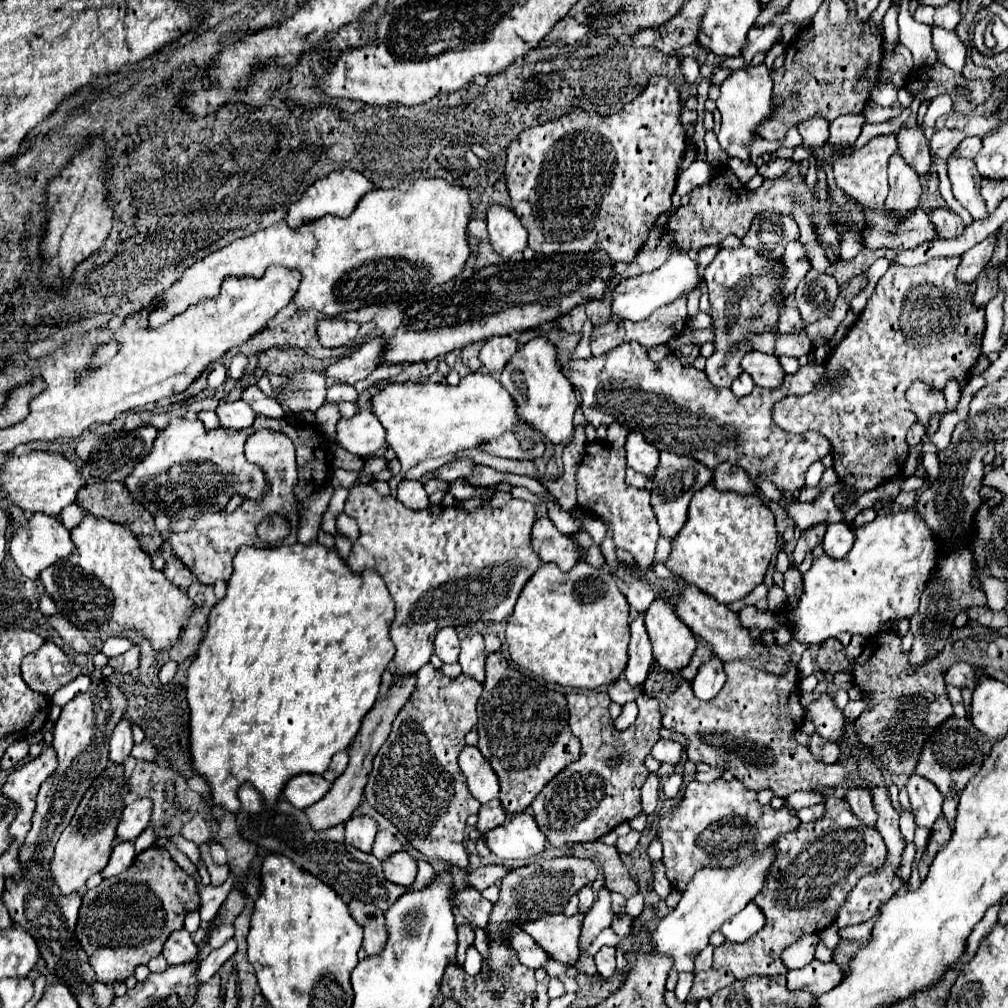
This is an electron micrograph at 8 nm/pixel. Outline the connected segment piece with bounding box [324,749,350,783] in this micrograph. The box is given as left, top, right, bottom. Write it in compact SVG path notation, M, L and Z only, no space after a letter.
M344 749L342 753L336 753L334 757L332 757L332 761L330 761L330 767L328 767L328 771L324 773L324 779L326 781L334 781L334 779L338 779L342 773L344 773L344 769L346 769L346 765L348 765L348 759L350 759L350 755L348 755L348 749Z

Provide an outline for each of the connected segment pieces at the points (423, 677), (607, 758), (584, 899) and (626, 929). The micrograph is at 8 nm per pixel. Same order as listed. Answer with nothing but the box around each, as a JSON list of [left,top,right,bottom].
[[366,663,482,869],[532,693,662,847],[578,887,594,913],[611,914,633,938]]

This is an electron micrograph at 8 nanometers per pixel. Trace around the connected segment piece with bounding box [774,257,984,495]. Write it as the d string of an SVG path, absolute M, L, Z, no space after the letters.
M934 257L932 261L916 267L892 263L878 281L856 325L844 341L832 349L826 361L828 377L836 379L840 389L822 383L808 395L784 397L774 405L774 421L784 431L794 434L816 431L830 439L834 471L848 489L856 491L856 495L886 483L902 471L902 463L908 457L906 431L914 423L912 411L904 401L908 385L914 379L924 379L934 389L944 389L948 379L958 379L962 383L964 375L980 355L976 337L984 331L984 307L976 307L972 303L966 285L956 285L954 273L958 263L960 257Z

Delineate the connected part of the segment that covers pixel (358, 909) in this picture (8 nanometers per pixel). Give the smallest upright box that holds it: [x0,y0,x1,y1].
[348,899,386,955]

